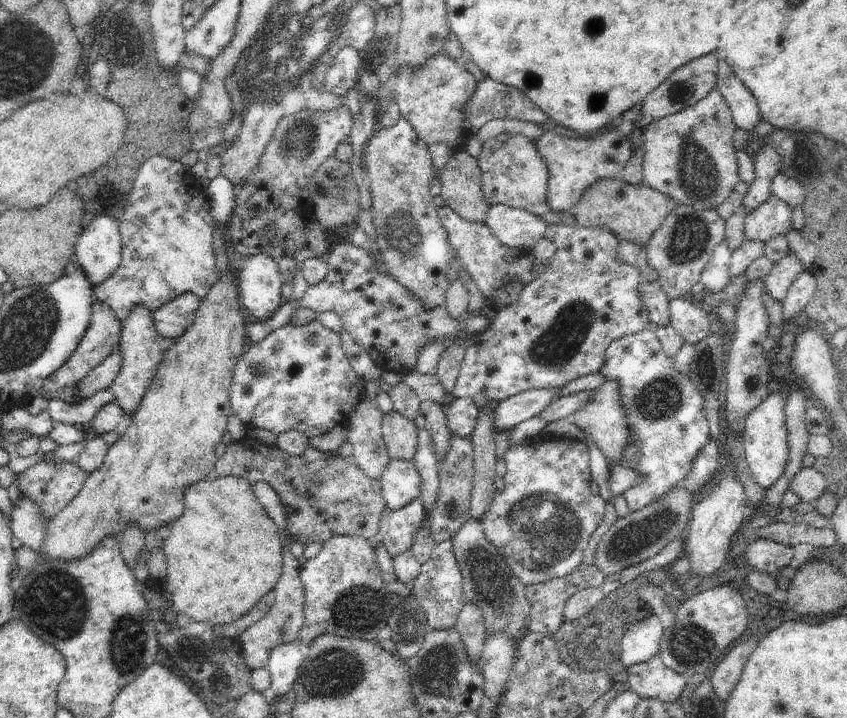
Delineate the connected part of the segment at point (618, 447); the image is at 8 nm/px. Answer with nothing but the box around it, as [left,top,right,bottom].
[568,381,629,468]

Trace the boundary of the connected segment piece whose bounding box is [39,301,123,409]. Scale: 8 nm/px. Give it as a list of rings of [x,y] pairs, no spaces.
[[[96,302],[91,306],[91,319],[88,330],[84,333],[82,340],[78,343],[72,356],[58,369],[53,372],[43,384],[39,392],[48,402],[58,400],[72,408],[81,408],[77,402],[79,396],[79,382],[86,378],[86,375],[93,371],[99,364],[102,364],[118,346],[121,339],[123,321],[118,320],[116,313],[111,306],[103,302]]]

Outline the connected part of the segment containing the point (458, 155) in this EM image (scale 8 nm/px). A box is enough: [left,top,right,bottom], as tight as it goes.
[438,149,491,223]

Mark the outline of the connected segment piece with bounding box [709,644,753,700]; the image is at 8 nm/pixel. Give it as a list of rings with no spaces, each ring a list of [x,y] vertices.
[[[740,644],[738,648],[729,649],[725,657],[718,661],[713,667],[712,675],[709,677],[714,692],[720,700],[726,700],[732,690],[736,688],[748,656],[752,654],[752,646]]]

